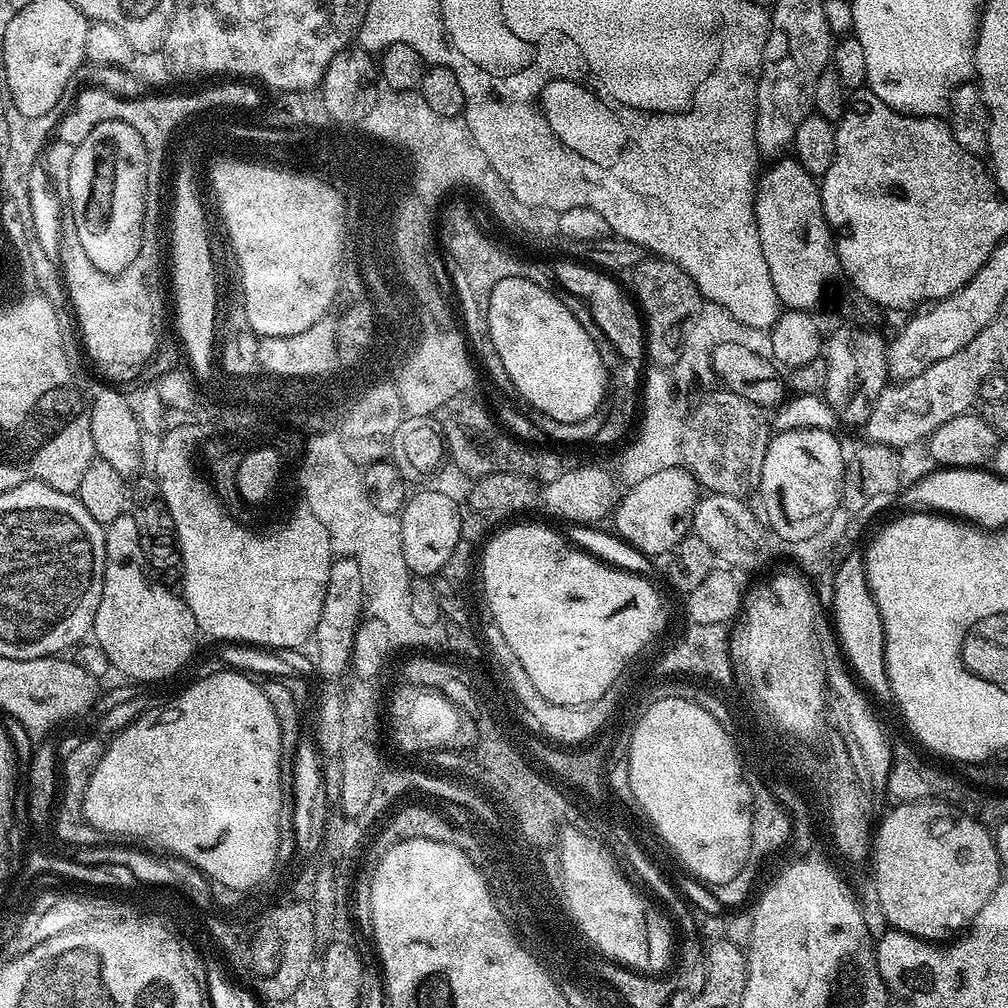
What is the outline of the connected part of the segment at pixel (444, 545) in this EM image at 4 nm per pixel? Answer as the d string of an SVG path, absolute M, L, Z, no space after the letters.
M420 492L405 503L400 518L400 541L409 573L420 578L432 578L440 574L446 562L458 546L462 513L461 507L453 507L448 492Z

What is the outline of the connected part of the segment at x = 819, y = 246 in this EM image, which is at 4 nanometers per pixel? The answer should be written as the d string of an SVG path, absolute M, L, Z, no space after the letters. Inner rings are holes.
M784 158L773 168L759 173L754 191L756 229L760 239L760 253L768 267L777 301L788 310L812 310L824 296L828 283L841 271L840 259L836 257L836 246L831 228L828 227L817 181L795 159Z

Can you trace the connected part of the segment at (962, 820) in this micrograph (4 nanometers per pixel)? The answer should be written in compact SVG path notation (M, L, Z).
M900 802L895 805L893 812L884 816L884 821L879 821L874 832L874 843L870 849L870 863L872 862L872 888L876 891L876 900L880 903L880 912L889 920L891 927L897 932L909 932L920 940L929 942L944 942L951 934L959 933L971 925L972 920L982 910L982 906L992 897L994 890L1002 879L1002 865L996 854L996 842L993 833L985 825L980 824L973 816L965 816L963 812L943 802Z

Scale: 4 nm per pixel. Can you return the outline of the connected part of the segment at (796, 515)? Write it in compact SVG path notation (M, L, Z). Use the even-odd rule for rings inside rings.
M790 429L777 431L774 438L768 440L768 448L764 452L764 461L760 471L760 500L764 503L764 512L768 515L767 527L780 536L784 542L801 540L807 542L811 535L817 534L829 521L832 512L842 504L842 489L844 486L844 465L846 452L840 449L840 444L831 436L832 432L822 429Z

